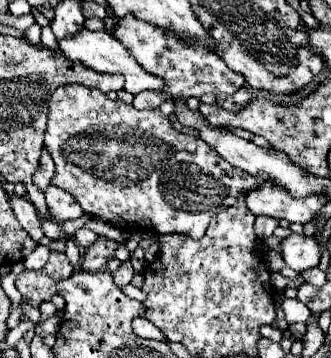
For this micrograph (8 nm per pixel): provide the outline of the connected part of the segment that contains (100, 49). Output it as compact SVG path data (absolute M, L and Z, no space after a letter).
M81 29L73 35L67 35L63 39L57 39L57 45L61 49L61 53L73 61L73 63L81 63L93 71L99 71L99 73L109 73L109 75L123 75L125 77L125 89L133 95L145 91L145 89L159 89L163 87L163 81L155 75L147 75L139 63L135 63L135 57L131 57L131 53L119 45L117 39L113 39L107 31L89 31L89 29Z

